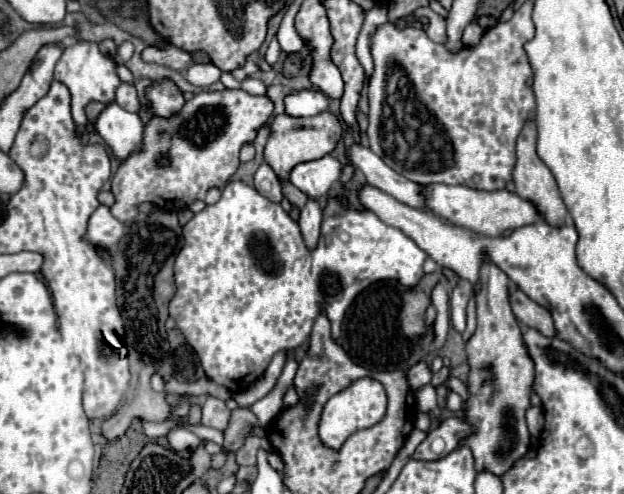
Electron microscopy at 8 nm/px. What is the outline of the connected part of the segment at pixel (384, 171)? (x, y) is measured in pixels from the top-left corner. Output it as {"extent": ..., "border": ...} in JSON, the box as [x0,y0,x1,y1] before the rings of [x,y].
{"extent":[346,142,426,210],"border":[[[354,142],[348,150],[346,150],[348,160],[364,172],[368,184],[378,186],[380,190],[384,190],[386,194],[394,196],[396,200],[412,206],[412,208],[420,208],[426,210],[424,206],[424,198],[422,198],[422,186],[418,186],[416,182],[396,174],[390,166],[386,166],[370,148]]]}

